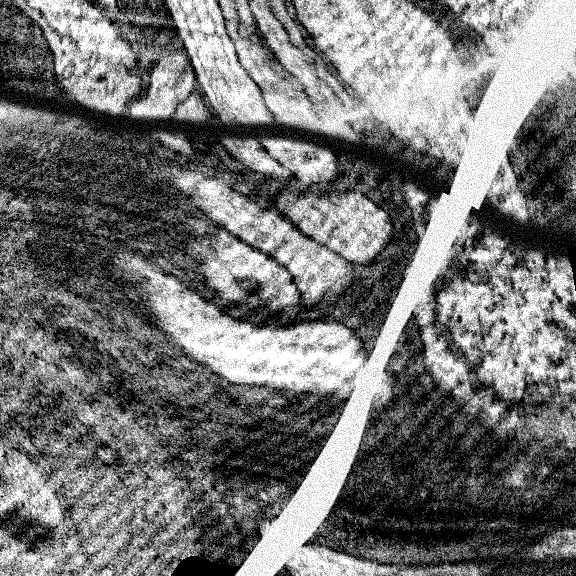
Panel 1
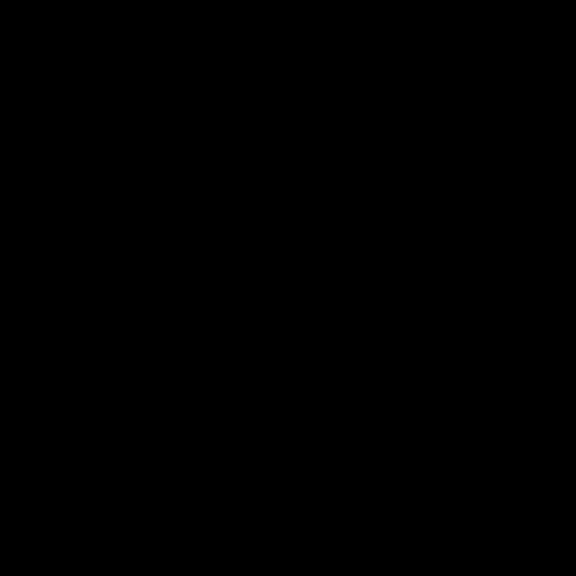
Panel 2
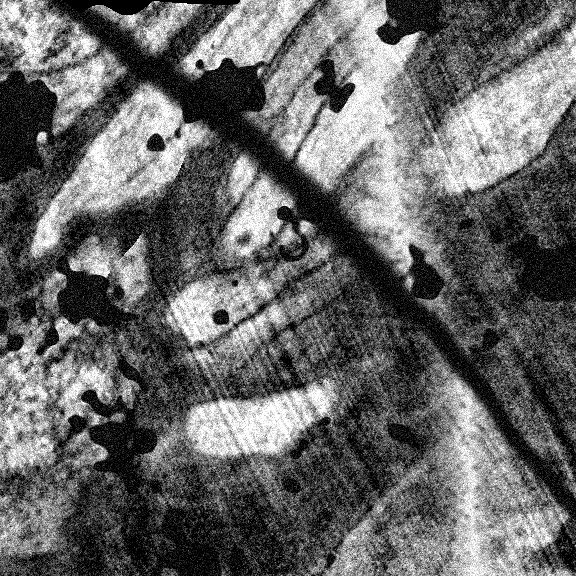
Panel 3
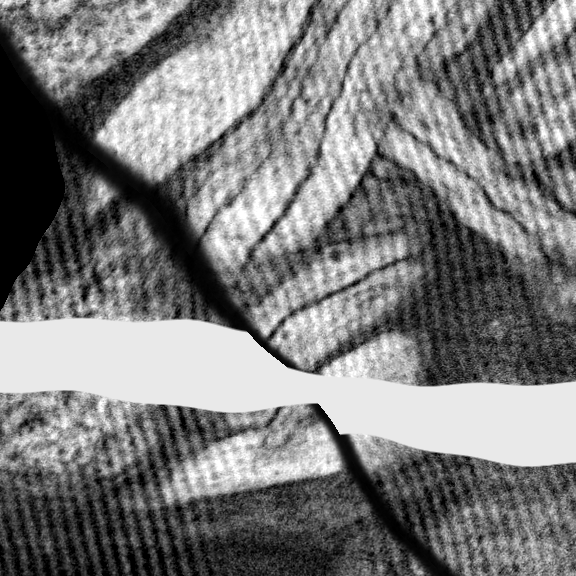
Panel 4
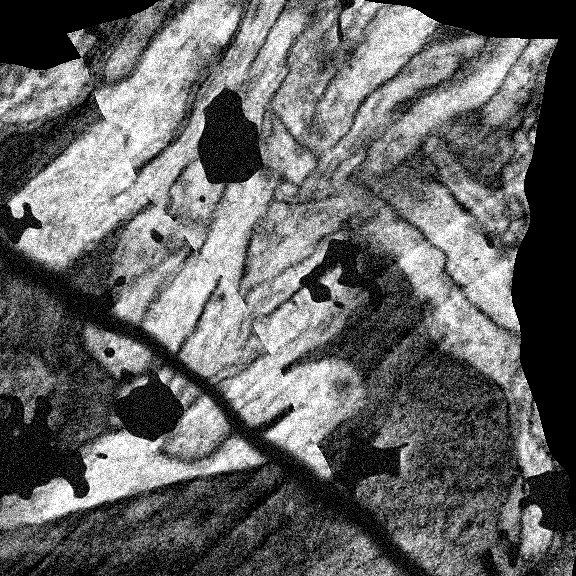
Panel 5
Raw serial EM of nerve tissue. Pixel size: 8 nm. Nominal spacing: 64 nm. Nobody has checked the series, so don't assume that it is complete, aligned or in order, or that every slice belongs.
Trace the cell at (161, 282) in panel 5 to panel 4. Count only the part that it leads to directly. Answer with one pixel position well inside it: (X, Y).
(222, 185)

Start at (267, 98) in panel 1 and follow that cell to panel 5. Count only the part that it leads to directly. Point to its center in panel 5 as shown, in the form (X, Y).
(172, 318)

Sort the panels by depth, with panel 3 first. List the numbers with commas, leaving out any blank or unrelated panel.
3, 1, 4, 5

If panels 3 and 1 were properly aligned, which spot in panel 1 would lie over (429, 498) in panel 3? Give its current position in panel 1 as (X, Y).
(65, 402)

